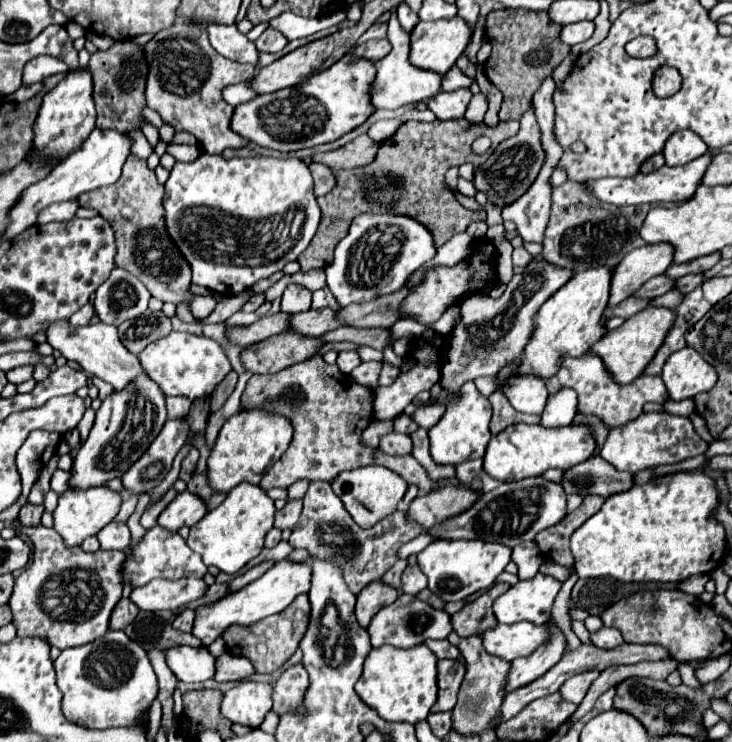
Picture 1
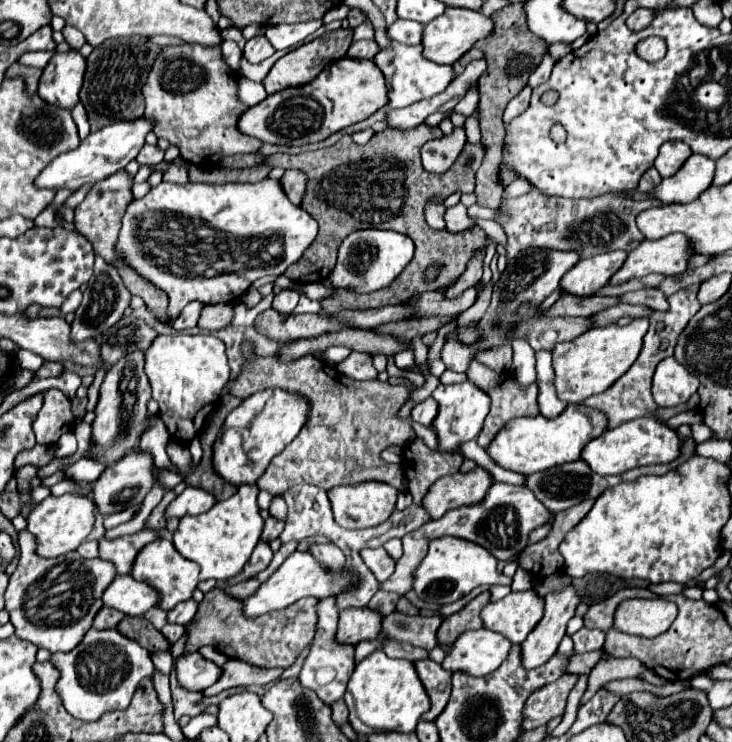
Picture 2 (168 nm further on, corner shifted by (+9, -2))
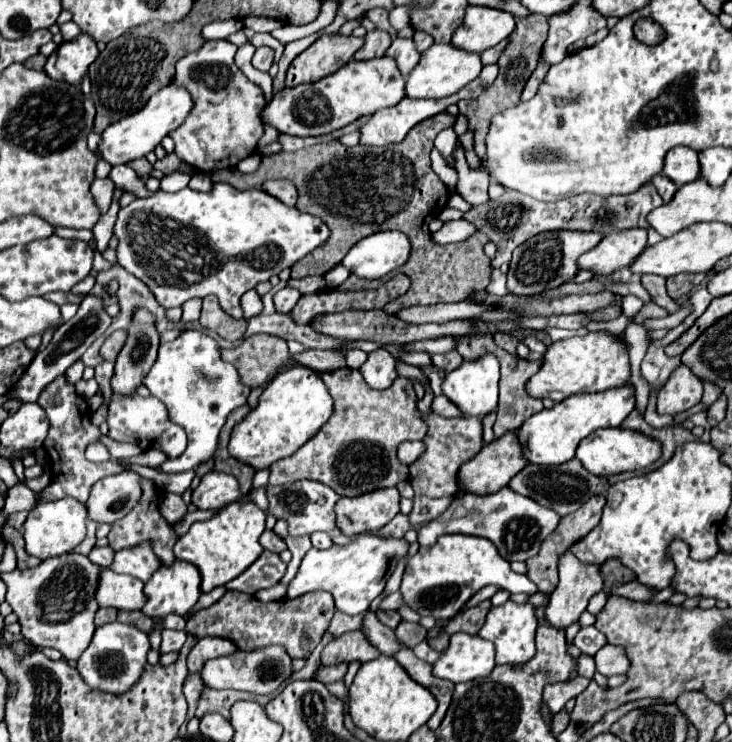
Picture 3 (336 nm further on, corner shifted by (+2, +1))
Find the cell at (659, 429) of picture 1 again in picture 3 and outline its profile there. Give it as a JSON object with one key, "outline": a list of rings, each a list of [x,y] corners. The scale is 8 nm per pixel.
{"outline":[[[603,428],[587,436],[587,440],[579,444],[575,456],[579,458],[583,468],[587,468],[587,472],[595,476],[613,476],[621,472],[635,472],[653,464],[659,458],[659,444],[655,444],[655,440],[647,440],[647,436],[639,436],[639,432],[623,428]]]}

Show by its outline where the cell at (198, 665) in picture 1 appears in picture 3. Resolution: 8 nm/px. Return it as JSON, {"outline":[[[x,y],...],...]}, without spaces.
{"outline":[[[263,646],[251,652],[237,650],[231,656],[219,658],[219,660],[209,660],[203,666],[201,678],[207,688],[233,688],[233,690],[243,690],[251,694],[273,694],[285,680],[289,680],[293,674],[291,668],[291,658],[287,656],[287,650],[283,646]]]}

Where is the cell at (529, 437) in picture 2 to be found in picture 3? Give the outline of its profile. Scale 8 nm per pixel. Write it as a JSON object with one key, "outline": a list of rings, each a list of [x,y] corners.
{"outline":[[[631,384],[597,394],[575,394],[563,402],[557,402],[551,410],[541,410],[531,416],[531,420],[517,430],[517,438],[531,464],[563,464],[575,456],[575,448],[583,438],[599,428],[619,428],[633,408],[635,388]]]}

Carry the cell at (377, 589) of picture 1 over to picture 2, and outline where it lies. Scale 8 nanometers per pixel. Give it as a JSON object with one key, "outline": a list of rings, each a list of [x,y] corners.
{"outline":[[[370,607],[342,609],[338,623],[338,641],[356,645],[364,639],[372,639],[372,635],[380,631],[380,619],[382,613]]]}

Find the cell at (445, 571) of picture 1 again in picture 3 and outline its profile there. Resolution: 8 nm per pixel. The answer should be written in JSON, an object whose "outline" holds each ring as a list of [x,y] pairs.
{"outline":[[[445,534],[433,546],[421,546],[419,552],[407,560],[399,592],[405,606],[415,610],[419,616],[433,616],[437,622],[443,622],[461,612],[465,602],[487,584],[497,584],[511,594],[523,592],[533,596],[537,592],[535,584],[527,576],[509,572],[509,562],[497,554],[497,548],[487,538]]]}

